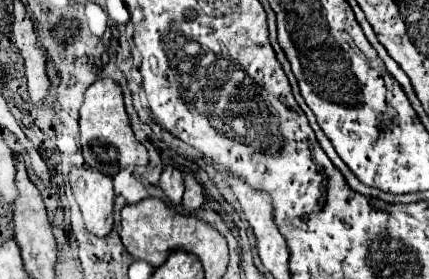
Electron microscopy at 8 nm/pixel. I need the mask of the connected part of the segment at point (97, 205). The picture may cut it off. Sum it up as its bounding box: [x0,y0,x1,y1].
[71,168,113,236]

